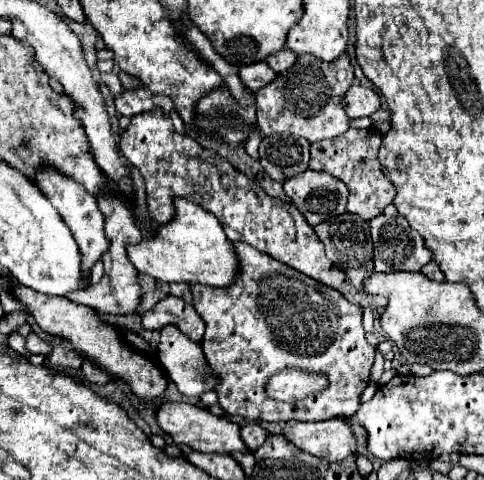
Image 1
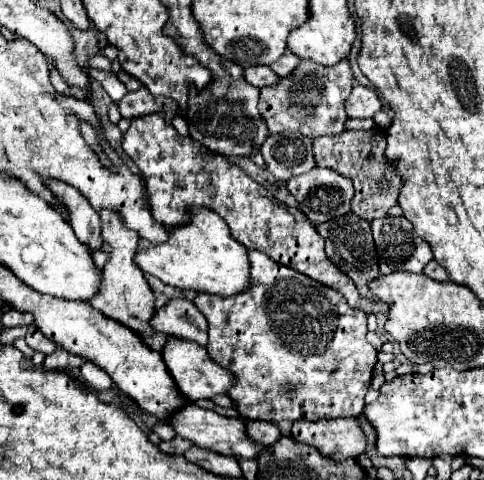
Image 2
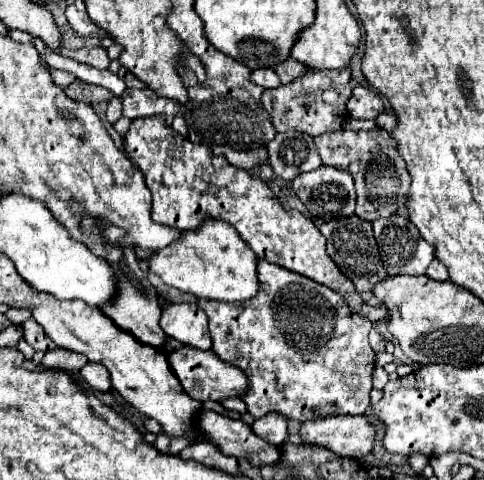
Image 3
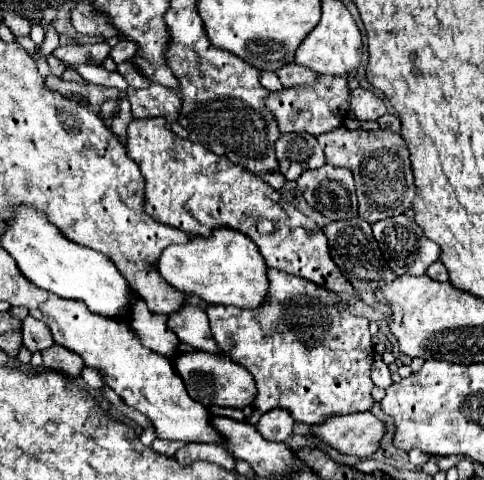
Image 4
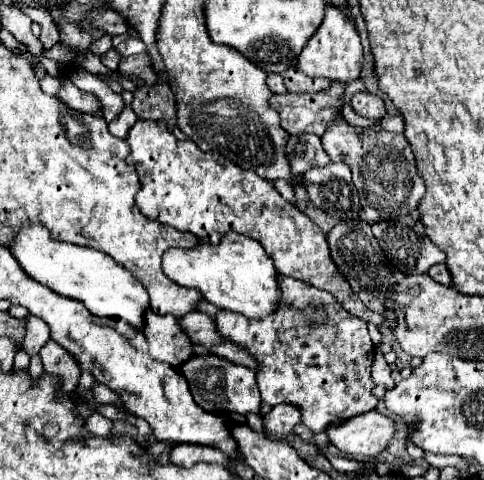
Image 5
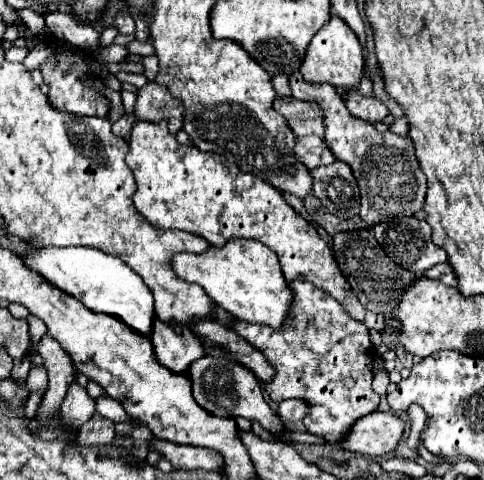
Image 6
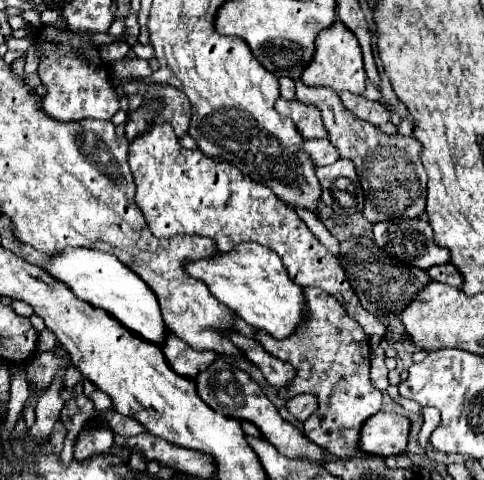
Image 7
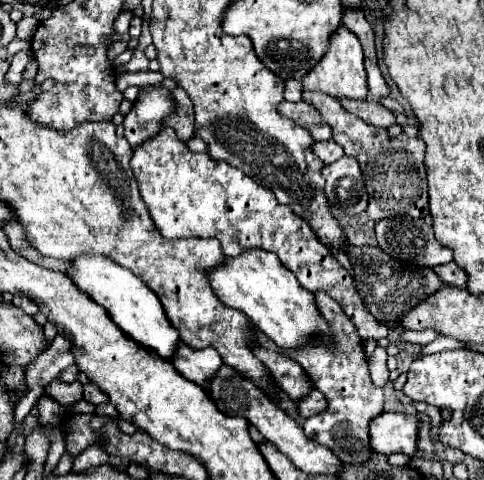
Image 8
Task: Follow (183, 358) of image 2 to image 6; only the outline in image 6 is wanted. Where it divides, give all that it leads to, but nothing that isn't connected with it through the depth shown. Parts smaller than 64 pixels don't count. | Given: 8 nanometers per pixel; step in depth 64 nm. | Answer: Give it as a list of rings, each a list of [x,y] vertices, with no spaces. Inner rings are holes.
[[[204,356],[190,366],[188,376],[192,380],[192,394],[194,394],[196,402],[202,408],[208,408],[208,412],[222,416],[222,418],[246,418],[252,422],[260,422],[264,430],[268,430],[282,442],[288,442],[282,438],[286,428],[280,424],[280,418],[276,416],[276,412],[266,404],[266,400],[262,396],[262,388],[258,384],[256,376],[248,368],[244,368],[236,362],[230,362],[224,356]]]

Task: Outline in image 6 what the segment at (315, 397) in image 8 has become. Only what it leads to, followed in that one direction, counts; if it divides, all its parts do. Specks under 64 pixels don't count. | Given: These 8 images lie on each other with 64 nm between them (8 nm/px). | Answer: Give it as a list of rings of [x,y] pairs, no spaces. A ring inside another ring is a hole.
[[[284,400],[280,402],[280,410],[278,416],[284,420],[292,420],[298,422],[308,414],[308,404],[304,404],[304,400]]]

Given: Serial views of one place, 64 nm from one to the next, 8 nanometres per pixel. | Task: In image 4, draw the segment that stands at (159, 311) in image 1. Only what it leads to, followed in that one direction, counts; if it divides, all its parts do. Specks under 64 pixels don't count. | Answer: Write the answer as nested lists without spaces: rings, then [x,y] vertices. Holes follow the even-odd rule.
[[[184,306],[182,310],[170,314],[168,326],[178,334],[182,342],[210,354],[222,354],[220,346],[216,344],[210,332],[210,322],[204,310],[194,306]]]

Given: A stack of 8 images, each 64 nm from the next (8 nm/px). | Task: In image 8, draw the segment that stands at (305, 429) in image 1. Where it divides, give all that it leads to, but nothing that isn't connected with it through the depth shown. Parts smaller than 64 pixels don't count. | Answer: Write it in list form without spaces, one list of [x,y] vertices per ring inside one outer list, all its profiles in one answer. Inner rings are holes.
[[[380,414],[372,420],[370,440],[374,452],[394,454],[402,452],[414,456],[418,452],[420,418],[416,414]]]

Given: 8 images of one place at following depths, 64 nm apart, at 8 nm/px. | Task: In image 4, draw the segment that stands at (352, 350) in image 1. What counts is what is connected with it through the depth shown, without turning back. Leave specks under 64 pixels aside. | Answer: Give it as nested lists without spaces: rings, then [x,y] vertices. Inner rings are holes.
[[[268,268],[270,294],[260,310],[240,310],[228,306],[208,306],[206,314],[210,318],[212,334],[226,356],[248,368],[254,376],[258,394],[254,408],[268,412],[272,408],[288,408],[294,420],[308,426],[322,424],[336,414],[366,412],[374,406],[370,390],[374,388],[370,380],[370,366],[374,362],[372,336],[368,332],[368,320],[352,316],[340,302],[336,302],[334,292],[320,288],[304,278]]]

